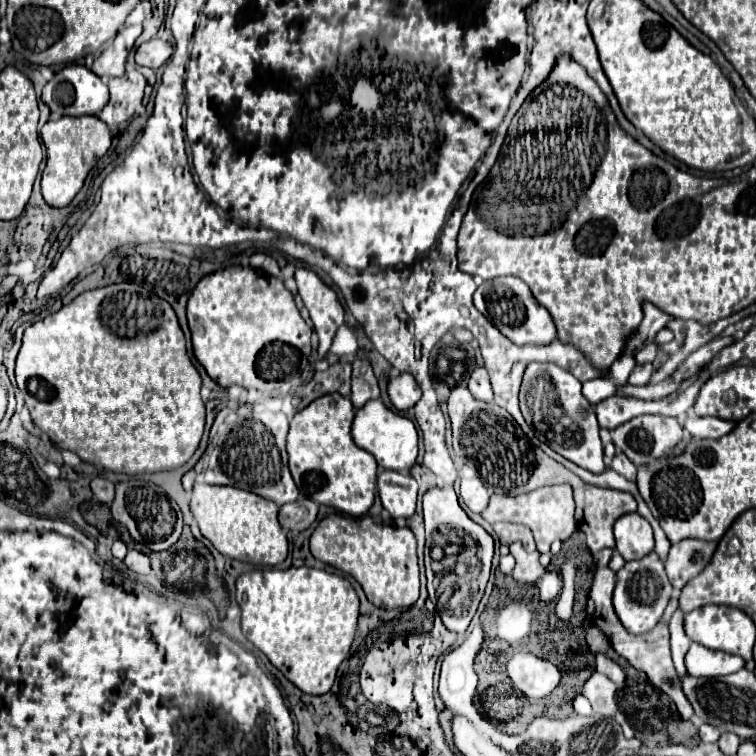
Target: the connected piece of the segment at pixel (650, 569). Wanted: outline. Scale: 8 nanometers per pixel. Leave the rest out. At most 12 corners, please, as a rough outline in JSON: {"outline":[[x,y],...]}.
{"outline":[[656,553],[616,577],[614,609],[632,635],[652,631],[672,599]]}

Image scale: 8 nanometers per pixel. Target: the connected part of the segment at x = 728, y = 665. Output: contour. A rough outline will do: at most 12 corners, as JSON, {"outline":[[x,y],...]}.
{"outline":[[692,643],[686,669],[692,677],[722,677],[744,669],[738,655]]}

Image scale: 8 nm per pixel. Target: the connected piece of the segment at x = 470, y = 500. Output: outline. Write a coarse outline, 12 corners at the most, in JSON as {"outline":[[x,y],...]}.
{"outline":[[462,479],[460,495],[466,507],[482,513],[488,491],[480,479]]}

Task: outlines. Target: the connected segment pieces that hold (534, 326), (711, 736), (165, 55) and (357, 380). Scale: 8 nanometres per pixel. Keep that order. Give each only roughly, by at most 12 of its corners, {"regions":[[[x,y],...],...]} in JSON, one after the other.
{"regions":[[[516,277],[484,281],[474,307],[512,343],[548,345],[556,327]],[[706,723],[698,729],[704,743],[716,743],[720,731]],[[150,39],[136,49],[136,63],[158,71],[170,59],[168,41]],[[370,361],[352,363],[350,401],[360,409],[380,397]]]}

